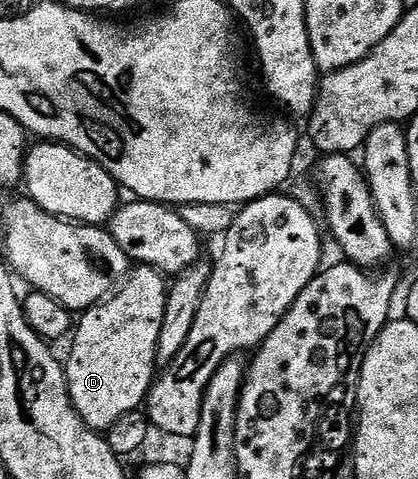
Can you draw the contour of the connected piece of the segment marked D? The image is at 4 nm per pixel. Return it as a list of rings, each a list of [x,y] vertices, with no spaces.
[[[137,265],[114,290],[76,320],[73,348],[64,360],[70,399],[79,417],[91,430],[108,431],[123,413],[138,410],[148,400],[155,382],[159,329],[167,305],[166,276],[154,267]]]

